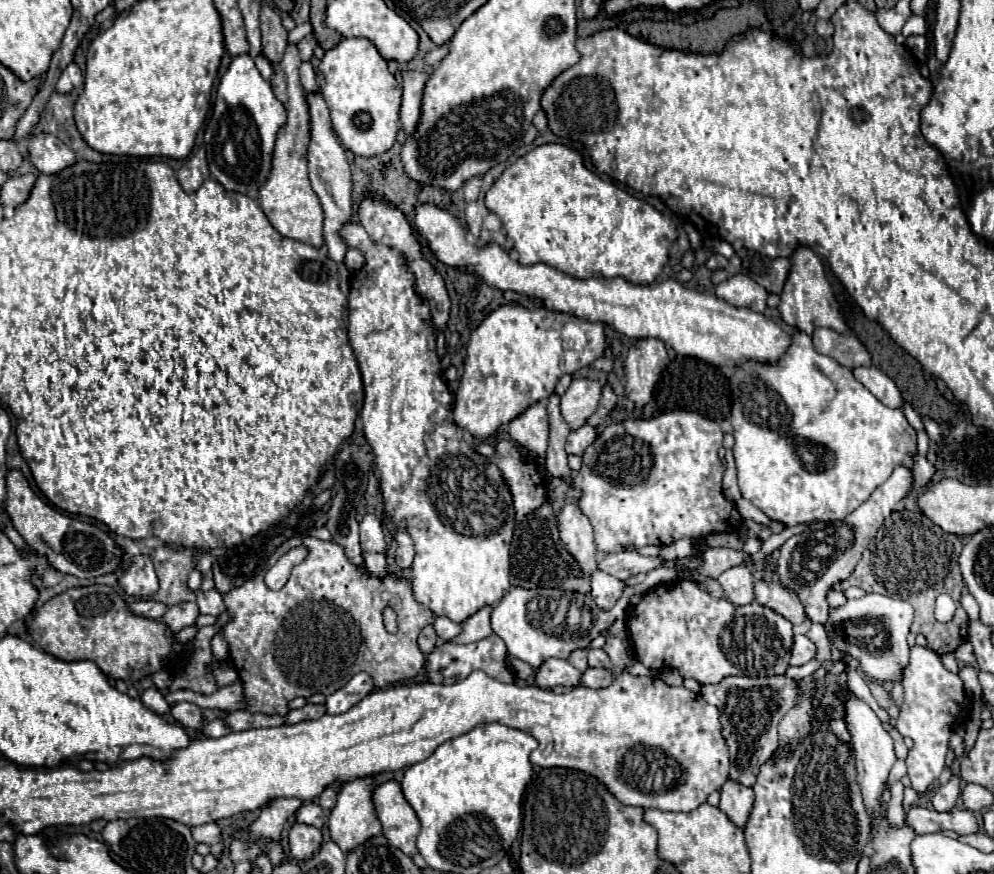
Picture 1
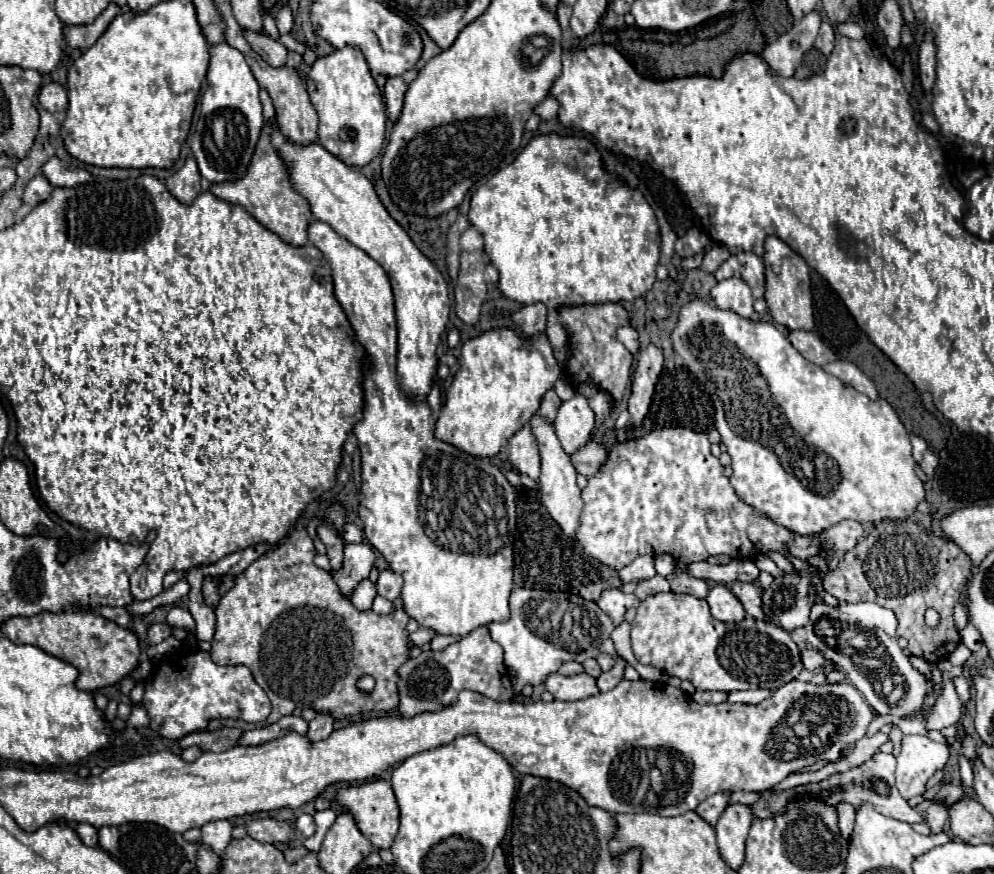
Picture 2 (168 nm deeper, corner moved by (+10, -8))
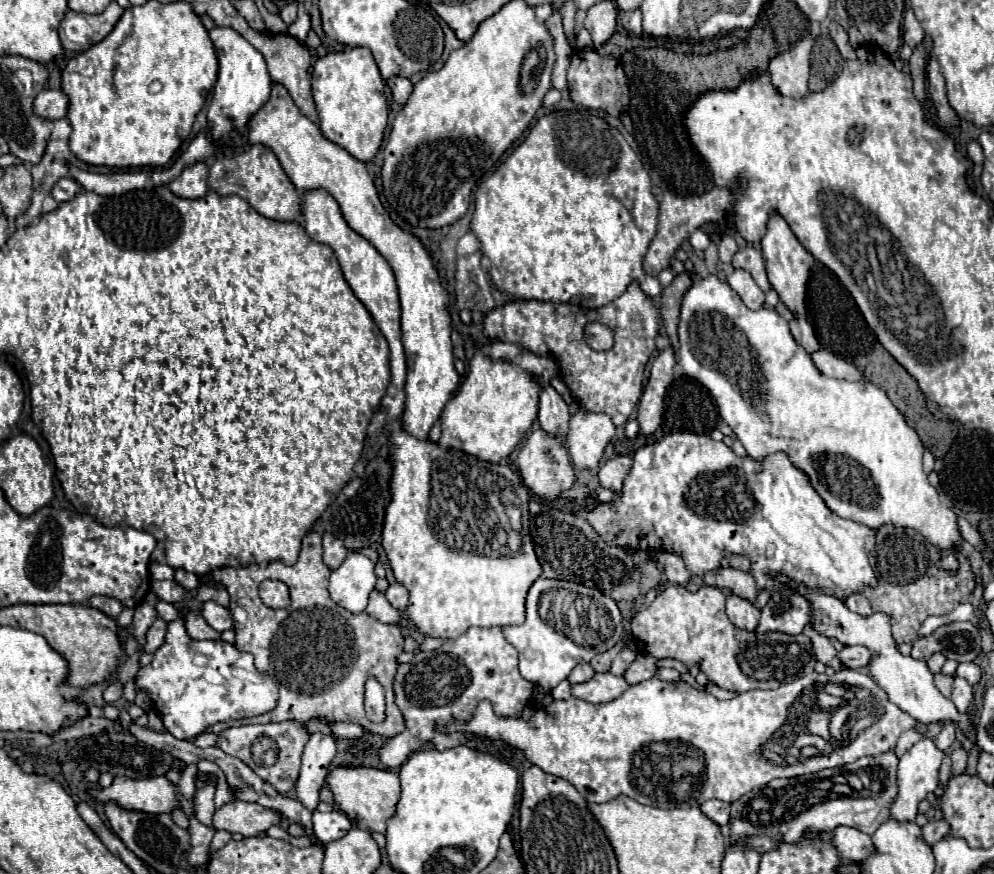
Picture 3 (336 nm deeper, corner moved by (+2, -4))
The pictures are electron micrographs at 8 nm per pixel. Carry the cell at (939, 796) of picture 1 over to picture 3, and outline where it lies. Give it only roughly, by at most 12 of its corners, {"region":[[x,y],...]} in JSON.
{"region":[[932,820],[922,828],[924,840],[932,846],[950,832],[948,822]]}

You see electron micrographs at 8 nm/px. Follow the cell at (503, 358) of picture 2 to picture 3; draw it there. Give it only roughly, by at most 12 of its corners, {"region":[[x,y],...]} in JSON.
{"region":[[476,348],[438,444],[500,462],[534,424],[554,356]]}

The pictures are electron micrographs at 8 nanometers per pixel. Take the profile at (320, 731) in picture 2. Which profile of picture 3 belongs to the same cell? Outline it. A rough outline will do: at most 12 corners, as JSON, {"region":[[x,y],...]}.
{"region":[[310,734],[296,780],[298,800],[316,810],[334,756],[332,736]]}

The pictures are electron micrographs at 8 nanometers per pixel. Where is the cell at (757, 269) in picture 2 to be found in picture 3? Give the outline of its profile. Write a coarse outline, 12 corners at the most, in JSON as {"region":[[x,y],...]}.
{"region":[[746,246],[732,258],[732,266],[750,272],[764,292],[770,290],[764,256]]}

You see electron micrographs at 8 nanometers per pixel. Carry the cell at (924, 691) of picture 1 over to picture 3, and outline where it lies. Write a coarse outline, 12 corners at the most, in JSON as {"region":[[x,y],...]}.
{"region":[[932,738],[898,764],[892,816],[914,820],[918,802],[938,786],[946,752]]}

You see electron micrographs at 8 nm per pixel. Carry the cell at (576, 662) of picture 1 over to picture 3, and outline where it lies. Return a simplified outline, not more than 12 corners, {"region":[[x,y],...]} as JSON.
{"region":[[578,664],[568,676],[572,684],[594,676],[590,664]]}

